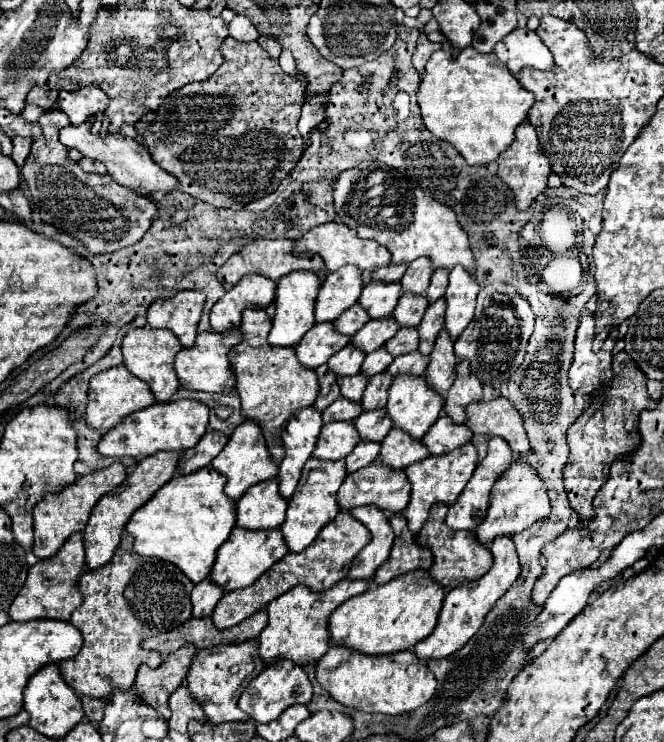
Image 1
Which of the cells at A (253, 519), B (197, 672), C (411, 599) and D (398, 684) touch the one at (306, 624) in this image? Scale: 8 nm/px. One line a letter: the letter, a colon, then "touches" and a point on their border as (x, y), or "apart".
A: apart
B: touches (258, 653)
C: touches (336, 608)
D: touches (322, 655)

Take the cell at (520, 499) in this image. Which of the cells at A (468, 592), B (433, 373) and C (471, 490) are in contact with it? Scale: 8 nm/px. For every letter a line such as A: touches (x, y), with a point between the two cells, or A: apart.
A: touches (497, 536)
B: apart
C: touches (491, 490)

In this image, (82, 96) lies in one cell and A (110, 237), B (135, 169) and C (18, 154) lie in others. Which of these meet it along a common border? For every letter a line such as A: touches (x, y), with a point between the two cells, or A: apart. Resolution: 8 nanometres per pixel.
A: touches (65, 114)
B: touches (80, 124)
C: apart

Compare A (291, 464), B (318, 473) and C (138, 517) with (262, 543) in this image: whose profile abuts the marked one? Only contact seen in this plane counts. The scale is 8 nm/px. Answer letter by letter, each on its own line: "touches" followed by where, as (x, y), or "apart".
A: apart
B: touches (283, 539)
C: touches (218, 549)

